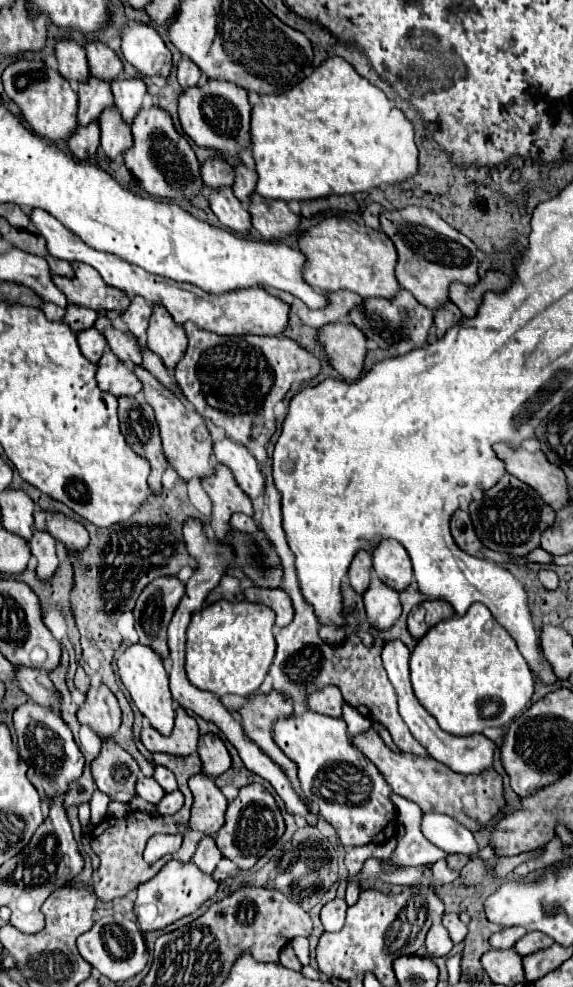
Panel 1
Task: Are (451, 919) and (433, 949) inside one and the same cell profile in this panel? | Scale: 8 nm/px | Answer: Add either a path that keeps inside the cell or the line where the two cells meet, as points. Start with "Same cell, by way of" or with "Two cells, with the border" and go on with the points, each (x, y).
Two cells, with the border (439, 919), (441, 923), (444, 925), (444, 928), (448, 930), (450, 938), (452, 939), (452, 942), (456, 945), (456, 947)

